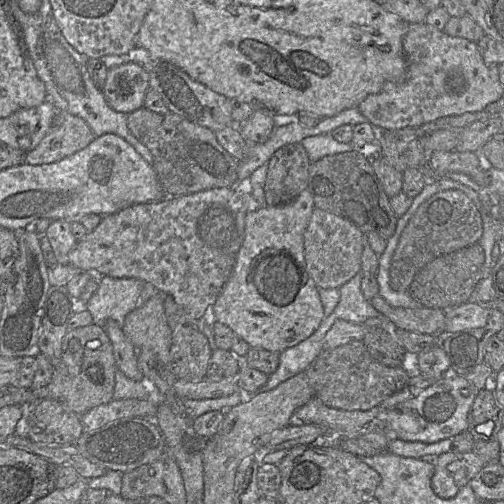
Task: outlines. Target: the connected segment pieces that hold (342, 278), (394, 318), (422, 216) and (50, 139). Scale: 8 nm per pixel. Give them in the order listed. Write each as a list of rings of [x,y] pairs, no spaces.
[[[314,208],[304,232],[306,271],[318,289],[338,288],[361,272],[363,233],[344,218]]]
[[[380,295],[372,298],[370,303],[392,322],[396,329],[429,335],[444,335],[445,313],[442,309],[394,307]]]
[[[444,190],[424,201],[408,221],[393,253],[391,288],[406,292],[418,272],[434,259],[478,243],[483,234],[482,217],[474,202],[460,190]]]
[[[57,110],[48,133],[33,150],[26,152],[23,162],[30,165],[57,162],[82,150],[95,138],[85,120]]]

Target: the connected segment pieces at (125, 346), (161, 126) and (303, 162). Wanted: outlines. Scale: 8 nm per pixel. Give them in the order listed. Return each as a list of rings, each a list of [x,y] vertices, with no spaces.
[[[108,320],[103,328],[111,341],[117,369],[129,379],[142,381],[144,375],[138,367],[133,345],[123,328],[114,320]]]
[[[141,107],[127,115],[130,132],[145,145],[153,157],[153,168],[165,197],[178,197],[213,188],[234,187],[238,180],[239,163],[217,141],[213,130],[195,124],[178,115],[167,112],[159,114]]]
[[[301,143],[288,144],[276,150],[267,162],[265,204],[286,204],[307,189],[310,164]]]

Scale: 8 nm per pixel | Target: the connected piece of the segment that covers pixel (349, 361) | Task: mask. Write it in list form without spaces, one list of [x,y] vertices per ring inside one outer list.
[[[353,340],[332,349],[324,349],[306,368],[305,373],[314,391],[314,398],[328,407],[345,411],[366,411],[380,405],[389,396],[402,390],[411,378],[400,367],[389,367],[375,361],[362,341]]]

